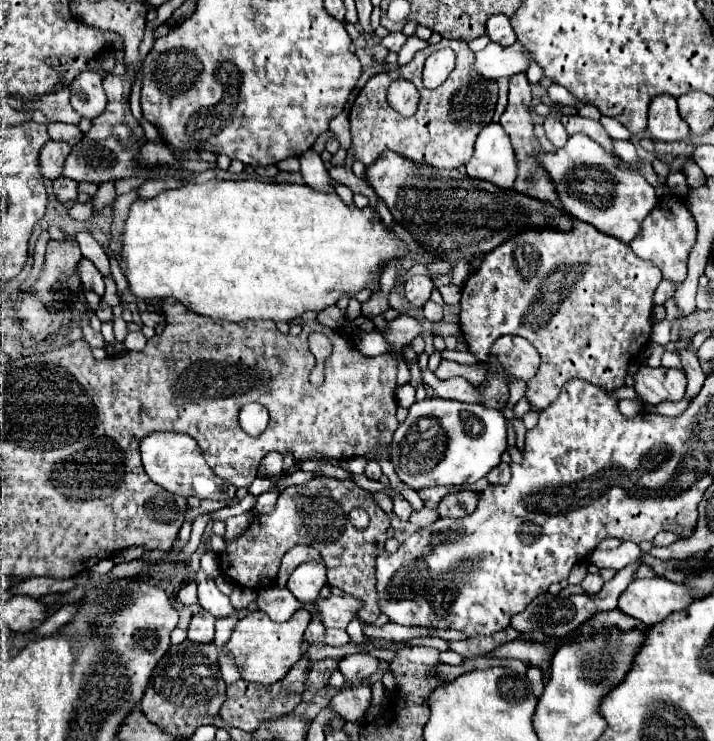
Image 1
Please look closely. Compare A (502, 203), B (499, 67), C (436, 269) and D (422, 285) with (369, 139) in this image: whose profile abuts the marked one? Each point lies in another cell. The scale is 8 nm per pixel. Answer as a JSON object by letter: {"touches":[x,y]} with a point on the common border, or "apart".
{"A":{"touches":[414,161]},"B":{"touches":[480,74]},"C":"apart","D":"apart"}

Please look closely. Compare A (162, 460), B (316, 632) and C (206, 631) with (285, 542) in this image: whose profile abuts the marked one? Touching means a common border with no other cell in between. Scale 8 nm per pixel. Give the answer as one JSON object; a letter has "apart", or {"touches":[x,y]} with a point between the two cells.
{"A":"apart","B":"apart","C":"apart"}

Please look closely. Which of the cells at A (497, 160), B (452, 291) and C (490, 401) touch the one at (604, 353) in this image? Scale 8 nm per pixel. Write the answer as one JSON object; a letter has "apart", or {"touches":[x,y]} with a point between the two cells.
{"A":"apart","B":{"touches":[461,295]},"C":{"touches":[528,341]}}

